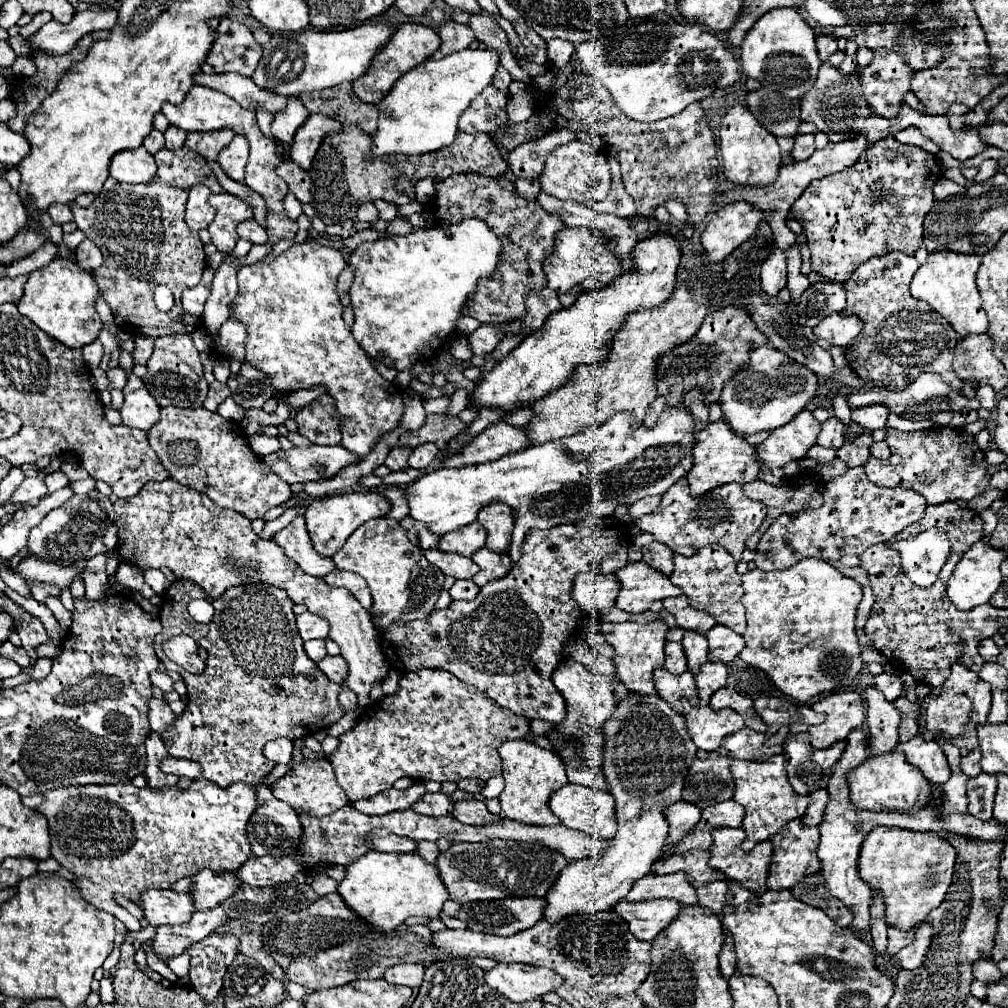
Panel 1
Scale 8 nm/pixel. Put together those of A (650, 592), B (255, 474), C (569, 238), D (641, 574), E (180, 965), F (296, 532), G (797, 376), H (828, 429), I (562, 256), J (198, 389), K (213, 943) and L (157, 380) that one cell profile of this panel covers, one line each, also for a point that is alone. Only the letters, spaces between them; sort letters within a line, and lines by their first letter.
A D
B
C I
E
F
G
H
J L
K

